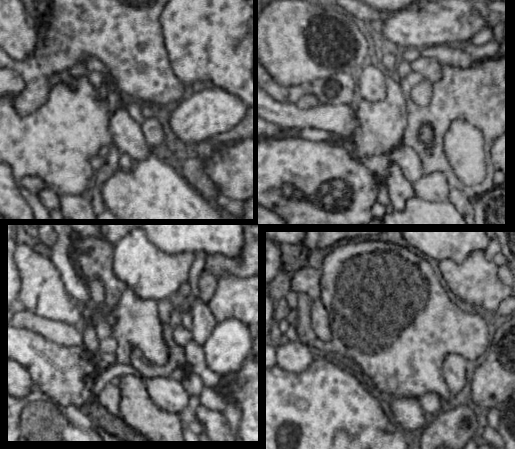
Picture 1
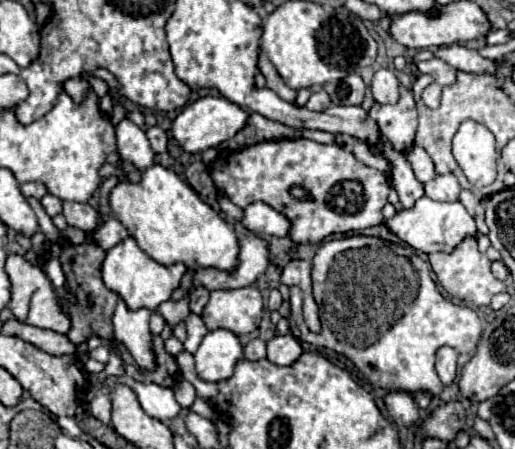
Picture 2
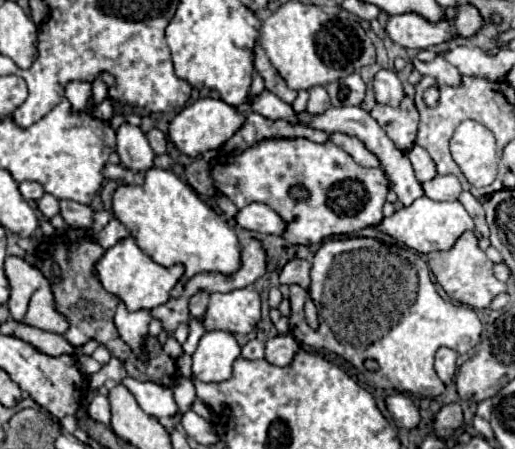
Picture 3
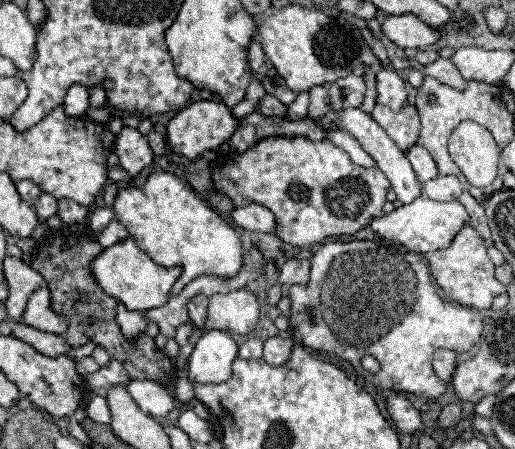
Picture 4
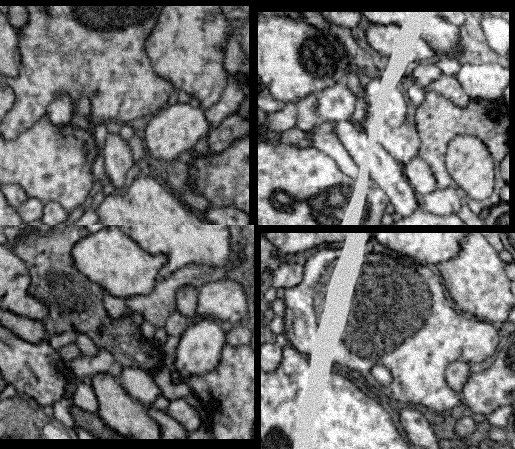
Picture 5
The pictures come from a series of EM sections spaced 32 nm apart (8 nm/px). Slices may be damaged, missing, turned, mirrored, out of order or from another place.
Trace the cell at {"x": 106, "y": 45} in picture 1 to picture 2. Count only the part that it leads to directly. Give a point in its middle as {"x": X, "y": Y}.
{"x": 119, "y": 23}

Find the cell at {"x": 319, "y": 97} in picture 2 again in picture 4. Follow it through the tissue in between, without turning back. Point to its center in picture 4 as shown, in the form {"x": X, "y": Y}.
{"x": 319, "y": 97}

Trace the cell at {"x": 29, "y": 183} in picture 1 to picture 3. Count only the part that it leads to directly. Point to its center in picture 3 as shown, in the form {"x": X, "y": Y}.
{"x": 32, "y": 191}

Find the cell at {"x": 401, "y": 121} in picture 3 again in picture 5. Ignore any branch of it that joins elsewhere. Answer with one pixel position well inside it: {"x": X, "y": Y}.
{"x": 402, "y": 142}

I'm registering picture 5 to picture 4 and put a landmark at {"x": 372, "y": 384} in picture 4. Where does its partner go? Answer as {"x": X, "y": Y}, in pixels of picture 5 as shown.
{"x": 384, "y": 395}

